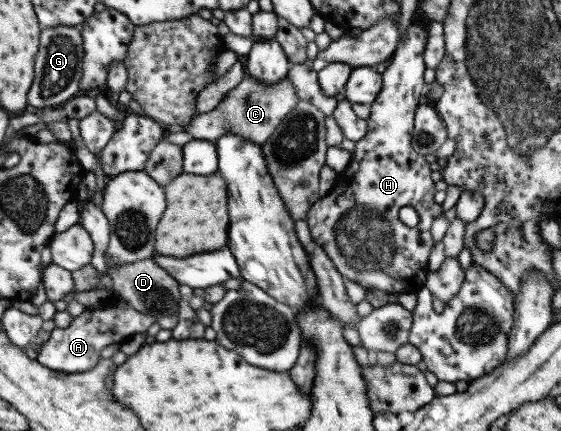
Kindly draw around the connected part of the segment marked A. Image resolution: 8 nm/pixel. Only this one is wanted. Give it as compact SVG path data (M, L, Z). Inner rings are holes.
M114 301L97 307L85 308L79 316L74 317L67 328L55 328L50 340L42 343L41 351L36 358L45 368L77 374L92 370L100 360L100 351L109 345L121 344L135 334L147 333L157 320L155 316L138 312L128 301Z

